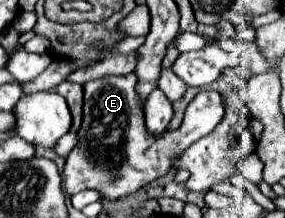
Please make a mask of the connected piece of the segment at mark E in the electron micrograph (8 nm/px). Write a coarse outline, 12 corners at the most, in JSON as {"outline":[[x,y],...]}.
{"outline":[[135,74],[83,84],[69,196],[113,200],[167,174],[225,116],[199,92],[183,124],[151,136]]}

